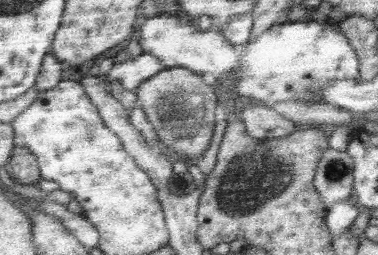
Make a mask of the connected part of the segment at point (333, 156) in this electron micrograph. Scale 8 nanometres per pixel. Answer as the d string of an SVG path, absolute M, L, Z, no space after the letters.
M325 150L313 182L327 208L337 202L353 200L354 168L353 157L344 150Z

